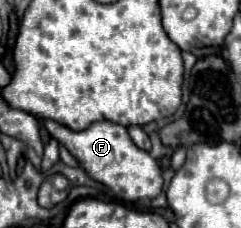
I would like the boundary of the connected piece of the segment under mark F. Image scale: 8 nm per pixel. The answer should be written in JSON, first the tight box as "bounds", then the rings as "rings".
{"bounds":[43,120,163,202],"rings":[[[43,120],[43,124],[49,130],[49,134],[57,142],[61,142],[79,160],[79,164],[85,168],[85,172],[93,180],[111,188],[117,198],[121,198],[125,202],[137,202],[143,198],[159,196],[161,186],[163,186],[161,168],[159,168],[157,160],[151,158],[149,152],[135,146],[135,142],[127,134],[125,126],[103,120],[103,122],[93,122],[89,128],[75,132],[53,120]]]}

